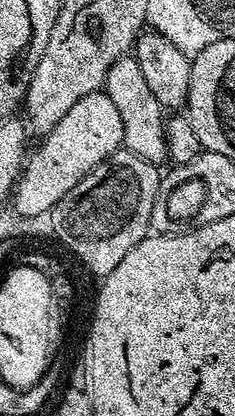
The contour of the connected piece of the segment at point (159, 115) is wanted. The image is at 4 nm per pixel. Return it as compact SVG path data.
M135 55L124 56L114 62L114 66L110 66L108 76L104 79L103 91L107 92L110 102L114 102L118 115L122 118L123 151L151 164L163 165L162 162L168 160L168 147L164 136L166 112L160 107L158 98L154 98L154 93L150 91L150 85L146 83L142 66L138 66Z

